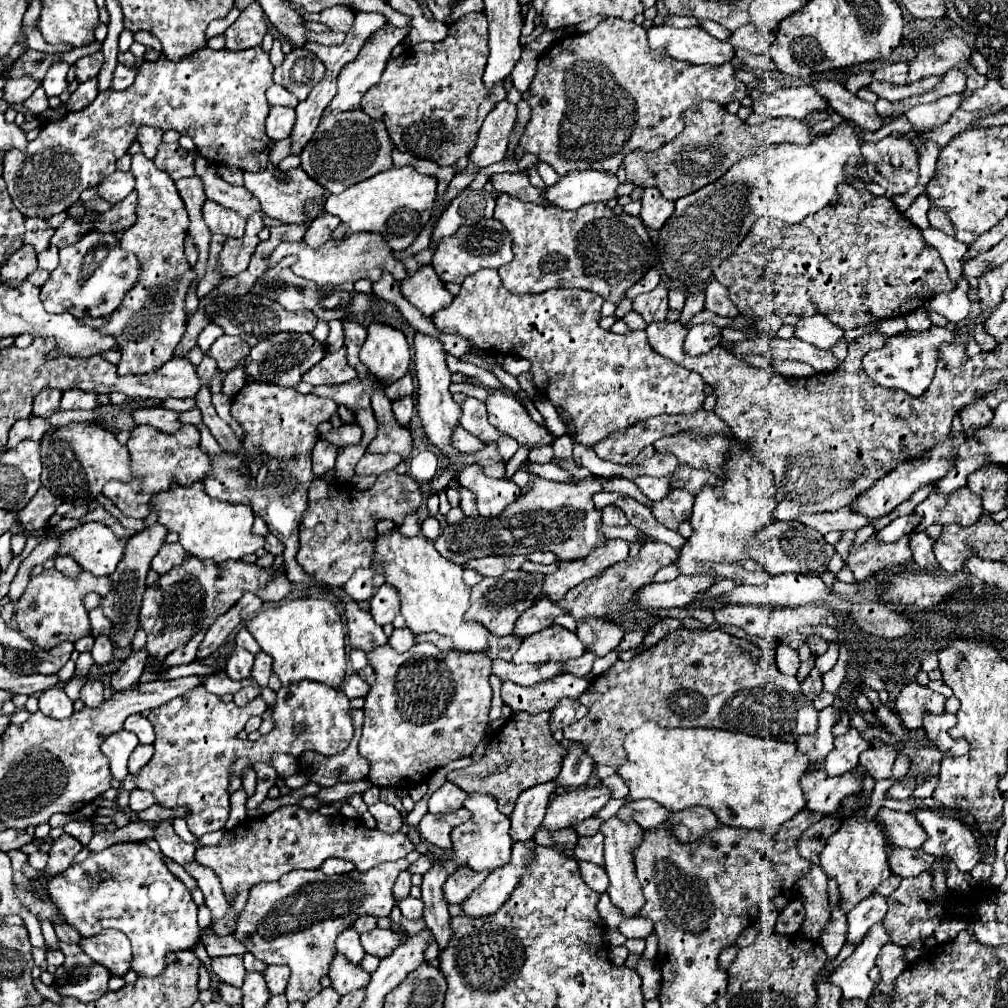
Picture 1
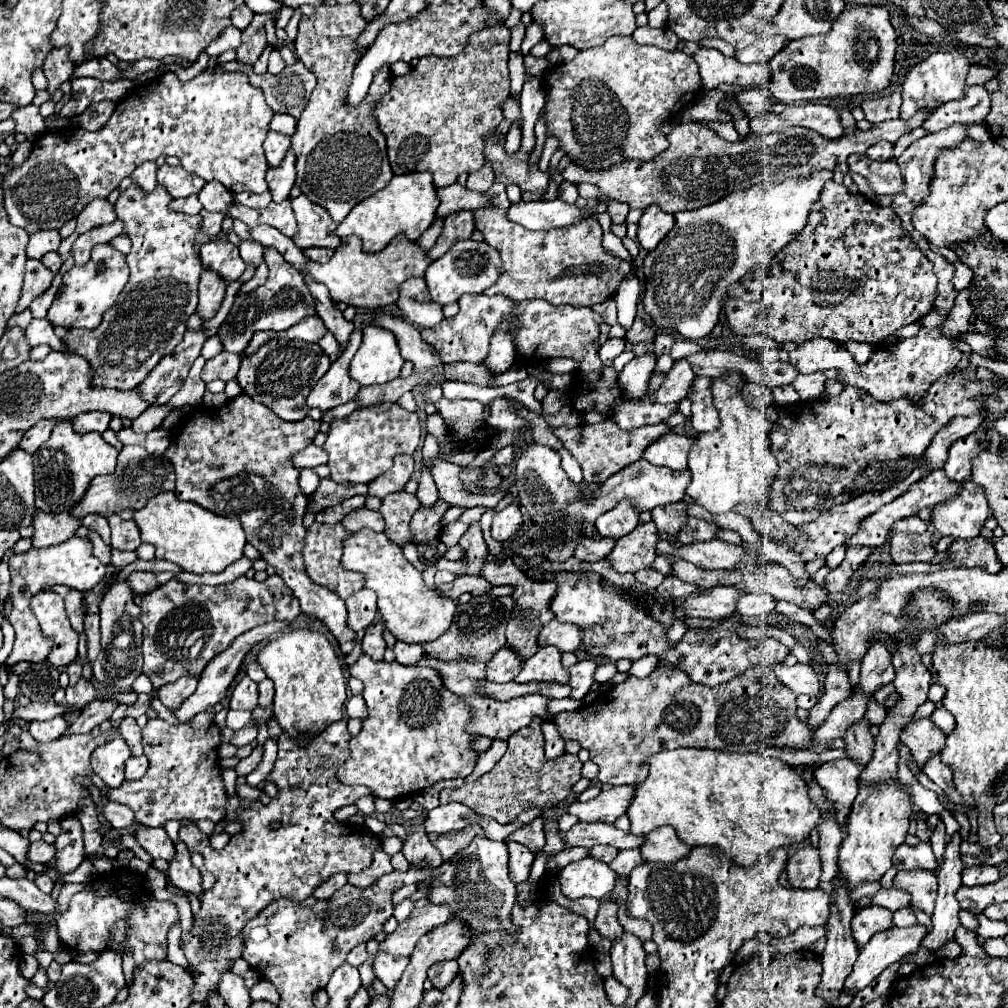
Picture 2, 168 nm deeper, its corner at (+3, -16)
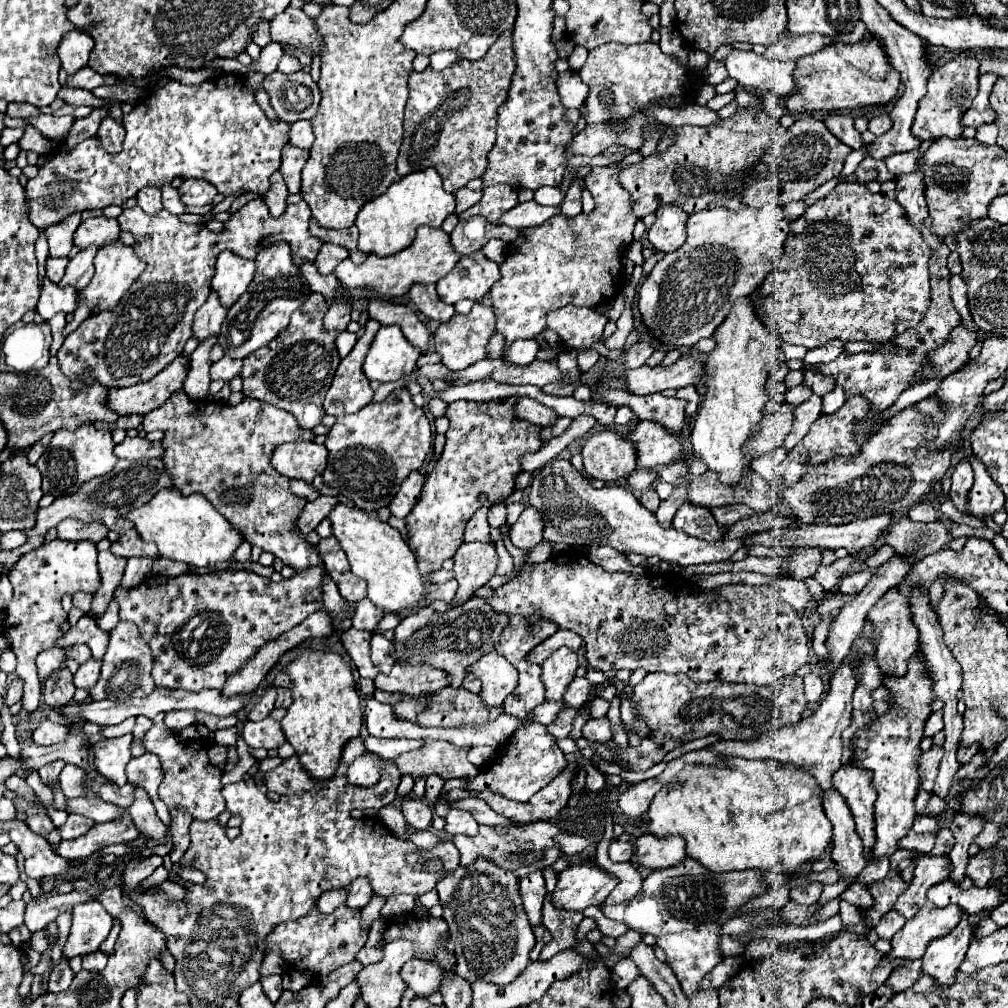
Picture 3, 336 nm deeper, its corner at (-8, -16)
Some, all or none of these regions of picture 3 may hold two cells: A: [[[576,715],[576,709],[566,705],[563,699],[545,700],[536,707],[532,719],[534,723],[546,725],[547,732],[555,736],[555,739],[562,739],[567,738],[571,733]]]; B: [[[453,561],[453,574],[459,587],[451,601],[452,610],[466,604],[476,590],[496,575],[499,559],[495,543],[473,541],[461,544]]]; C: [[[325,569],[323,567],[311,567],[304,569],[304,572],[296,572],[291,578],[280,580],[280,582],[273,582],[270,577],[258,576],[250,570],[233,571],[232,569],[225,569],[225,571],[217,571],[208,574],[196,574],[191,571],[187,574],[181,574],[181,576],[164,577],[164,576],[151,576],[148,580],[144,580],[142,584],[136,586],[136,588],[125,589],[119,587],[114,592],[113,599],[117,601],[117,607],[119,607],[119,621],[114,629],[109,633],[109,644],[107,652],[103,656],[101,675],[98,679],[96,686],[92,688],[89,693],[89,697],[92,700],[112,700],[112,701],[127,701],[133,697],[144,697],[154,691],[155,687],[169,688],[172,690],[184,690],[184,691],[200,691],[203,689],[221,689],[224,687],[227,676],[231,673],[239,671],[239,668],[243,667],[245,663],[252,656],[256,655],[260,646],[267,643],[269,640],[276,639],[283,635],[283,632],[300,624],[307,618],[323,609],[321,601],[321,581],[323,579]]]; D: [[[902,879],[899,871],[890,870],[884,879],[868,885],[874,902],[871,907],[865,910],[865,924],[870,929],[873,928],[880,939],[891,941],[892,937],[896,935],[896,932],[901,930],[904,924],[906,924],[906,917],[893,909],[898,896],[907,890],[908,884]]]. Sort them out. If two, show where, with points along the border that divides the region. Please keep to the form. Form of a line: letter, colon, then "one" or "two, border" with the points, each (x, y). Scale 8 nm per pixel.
A: two, border (569, 707), (564, 708), (547, 727)
B: one
C: two, border (119, 619), (128, 619), (133, 622), (150, 649), (152, 654), (150, 674), (155, 686)
D: two, border (893, 909), (888, 911), (872, 927)

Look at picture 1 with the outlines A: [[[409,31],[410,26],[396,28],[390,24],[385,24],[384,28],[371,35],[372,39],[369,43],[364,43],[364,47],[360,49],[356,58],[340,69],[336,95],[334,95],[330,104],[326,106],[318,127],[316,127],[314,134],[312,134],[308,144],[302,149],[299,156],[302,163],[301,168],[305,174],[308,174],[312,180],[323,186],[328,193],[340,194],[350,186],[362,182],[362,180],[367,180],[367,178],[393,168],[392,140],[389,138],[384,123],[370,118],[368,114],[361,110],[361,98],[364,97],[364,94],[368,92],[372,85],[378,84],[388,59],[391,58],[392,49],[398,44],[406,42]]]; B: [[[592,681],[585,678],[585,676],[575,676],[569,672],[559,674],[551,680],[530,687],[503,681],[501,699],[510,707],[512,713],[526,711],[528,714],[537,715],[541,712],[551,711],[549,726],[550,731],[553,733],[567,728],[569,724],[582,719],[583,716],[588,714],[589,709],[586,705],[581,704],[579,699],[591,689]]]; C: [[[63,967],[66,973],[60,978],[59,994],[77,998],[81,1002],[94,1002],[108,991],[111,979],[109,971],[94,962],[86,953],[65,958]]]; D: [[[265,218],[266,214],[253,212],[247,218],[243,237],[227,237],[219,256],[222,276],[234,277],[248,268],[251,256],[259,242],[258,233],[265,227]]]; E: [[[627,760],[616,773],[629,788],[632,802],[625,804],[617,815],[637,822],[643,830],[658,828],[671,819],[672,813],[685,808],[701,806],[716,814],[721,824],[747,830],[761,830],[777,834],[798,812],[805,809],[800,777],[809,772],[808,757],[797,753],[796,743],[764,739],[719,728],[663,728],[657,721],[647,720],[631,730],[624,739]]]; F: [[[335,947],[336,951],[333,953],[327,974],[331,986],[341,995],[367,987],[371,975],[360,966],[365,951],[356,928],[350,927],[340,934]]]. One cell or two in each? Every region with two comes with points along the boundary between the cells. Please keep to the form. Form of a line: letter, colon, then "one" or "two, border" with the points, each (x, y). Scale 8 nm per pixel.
A: two, border (360, 109), (342, 111), (325, 111)
B: two, border (578, 699), (571, 696), (561, 698), (552, 710)
C: one
D: one
E: two, border (632, 801), (642, 798), (653, 799), (663, 804), (672, 812)
F: two, border (336, 951), (348, 959), (359, 965)

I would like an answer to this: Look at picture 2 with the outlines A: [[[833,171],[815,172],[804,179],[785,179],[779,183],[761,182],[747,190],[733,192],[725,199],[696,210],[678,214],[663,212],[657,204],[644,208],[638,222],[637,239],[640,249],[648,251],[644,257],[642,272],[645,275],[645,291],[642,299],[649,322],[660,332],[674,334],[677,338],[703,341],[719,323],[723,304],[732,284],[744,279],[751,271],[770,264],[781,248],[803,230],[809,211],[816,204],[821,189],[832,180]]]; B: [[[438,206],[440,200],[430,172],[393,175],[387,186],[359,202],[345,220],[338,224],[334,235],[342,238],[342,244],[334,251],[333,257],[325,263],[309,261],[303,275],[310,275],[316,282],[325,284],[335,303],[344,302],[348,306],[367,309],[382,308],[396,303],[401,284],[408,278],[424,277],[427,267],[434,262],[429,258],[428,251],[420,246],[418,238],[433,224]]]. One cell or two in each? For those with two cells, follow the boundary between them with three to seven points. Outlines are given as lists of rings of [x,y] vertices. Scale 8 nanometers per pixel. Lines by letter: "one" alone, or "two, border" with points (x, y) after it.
A: two, border (674, 215), (674, 224), (670, 230), (653, 249), (648, 251)
B: two, border (342, 239), (355, 235), (366, 252), (383, 249), (400, 232), (417, 241)

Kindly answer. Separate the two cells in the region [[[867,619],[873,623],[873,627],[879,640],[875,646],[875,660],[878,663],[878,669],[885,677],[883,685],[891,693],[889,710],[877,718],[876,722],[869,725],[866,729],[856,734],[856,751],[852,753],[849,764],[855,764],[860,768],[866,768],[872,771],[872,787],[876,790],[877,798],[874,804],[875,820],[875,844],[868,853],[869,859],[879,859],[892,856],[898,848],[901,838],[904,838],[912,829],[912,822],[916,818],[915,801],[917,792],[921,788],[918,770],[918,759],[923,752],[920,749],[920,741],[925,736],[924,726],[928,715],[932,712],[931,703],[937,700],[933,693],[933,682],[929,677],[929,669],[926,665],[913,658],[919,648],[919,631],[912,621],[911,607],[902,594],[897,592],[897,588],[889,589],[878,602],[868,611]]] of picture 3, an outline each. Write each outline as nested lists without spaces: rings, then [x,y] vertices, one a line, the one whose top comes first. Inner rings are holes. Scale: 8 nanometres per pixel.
[[[893,587],[870,608],[867,619],[872,621],[875,632],[879,635],[879,640],[875,646],[875,660],[878,663],[878,669],[881,670],[884,677],[904,676],[907,673],[908,660],[913,658],[913,654],[916,653],[917,648],[920,646],[919,631],[912,621],[911,607],[907,604],[907,600],[897,592],[897,588]]]
[[[915,658],[908,660],[904,676],[885,677],[883,685],[891,693],[890,708],[876,722],[856,734],[857,749],[849,759],[849,764],[873,773],[872,787],[877,793],[874,804],[876,841],[868,853],[869,859],[892,856],[900,848],[900,839],[912,829],[912,822],[917,815],[914,798],[921,788],[918,759],[923,751],[920,749],[920,741],[925,736],[924,726],[932,712],[930,705],[937,700],[929,669]]]

